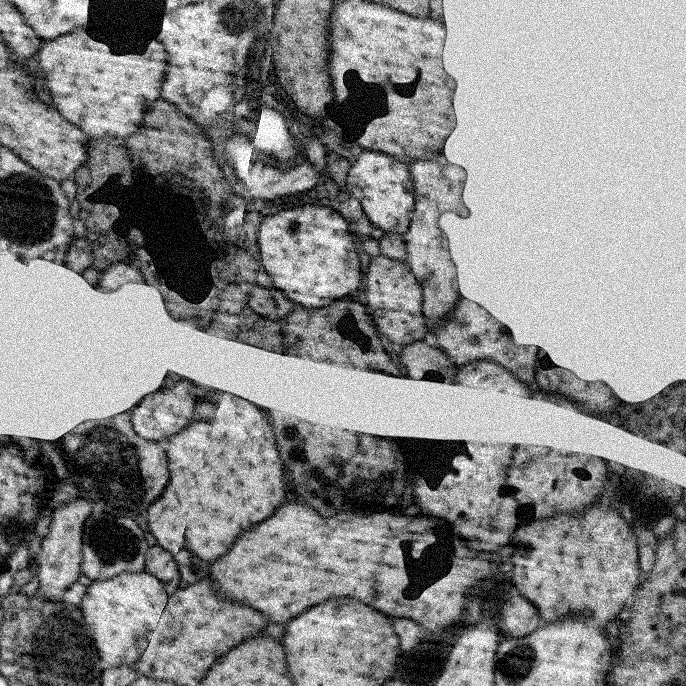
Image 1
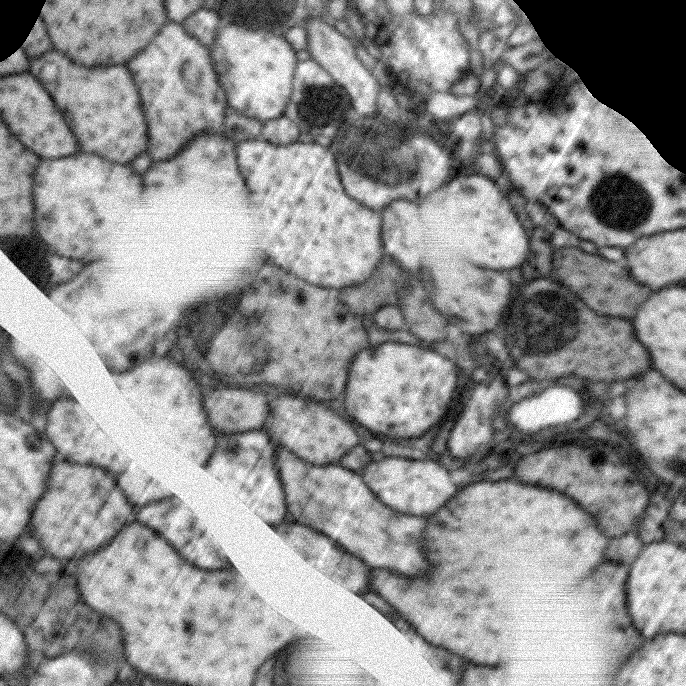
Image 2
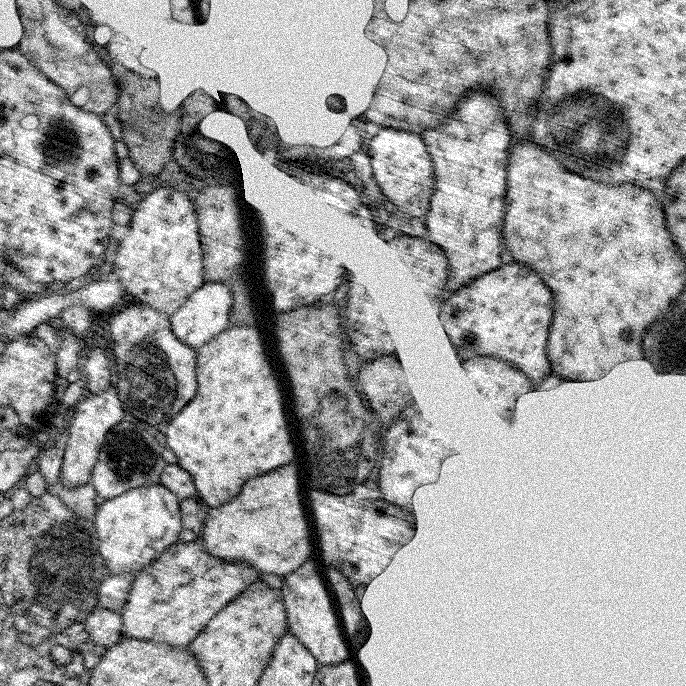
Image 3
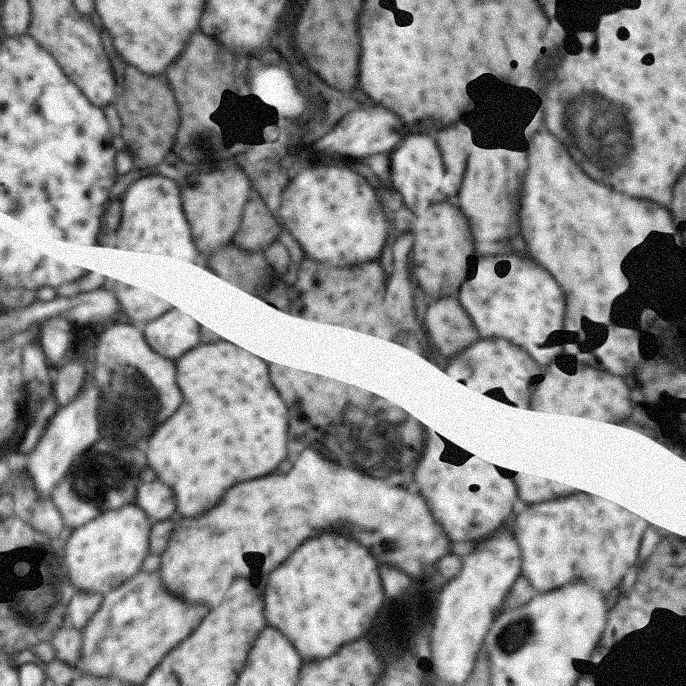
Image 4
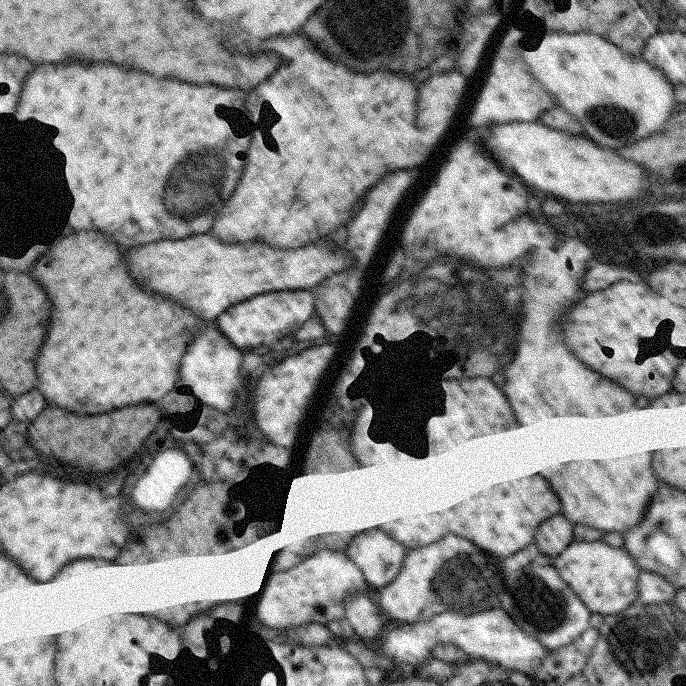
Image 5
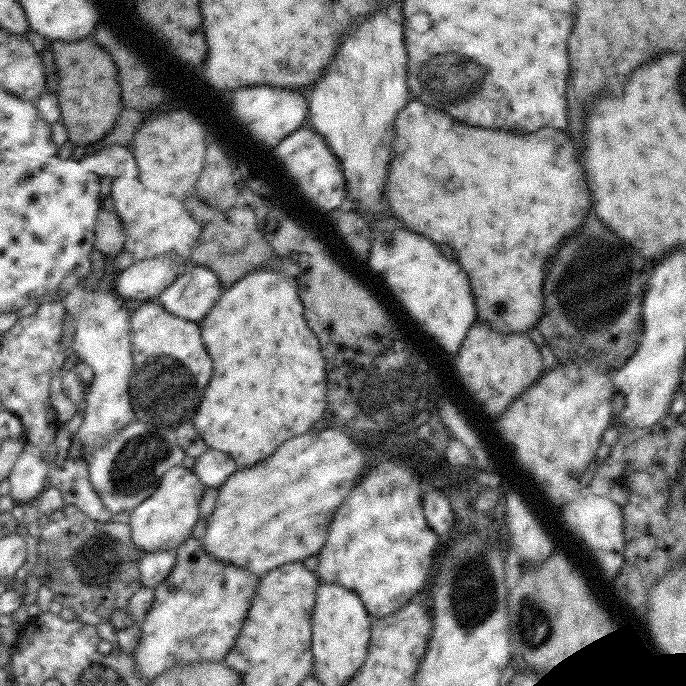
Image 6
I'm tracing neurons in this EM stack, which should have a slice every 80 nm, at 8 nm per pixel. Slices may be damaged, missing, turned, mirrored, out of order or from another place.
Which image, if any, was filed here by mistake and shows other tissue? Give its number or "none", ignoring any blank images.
none

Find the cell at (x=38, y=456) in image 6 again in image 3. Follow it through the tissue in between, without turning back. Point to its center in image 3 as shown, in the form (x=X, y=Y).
(x=7, y=471)

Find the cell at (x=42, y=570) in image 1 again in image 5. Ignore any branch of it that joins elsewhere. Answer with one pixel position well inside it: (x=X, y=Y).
(x=491, y=634)

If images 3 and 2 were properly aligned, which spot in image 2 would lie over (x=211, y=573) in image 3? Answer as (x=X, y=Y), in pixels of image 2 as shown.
(x=180, y=110)

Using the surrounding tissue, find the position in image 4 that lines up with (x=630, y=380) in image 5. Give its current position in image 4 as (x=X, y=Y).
(x=282, y=572)

